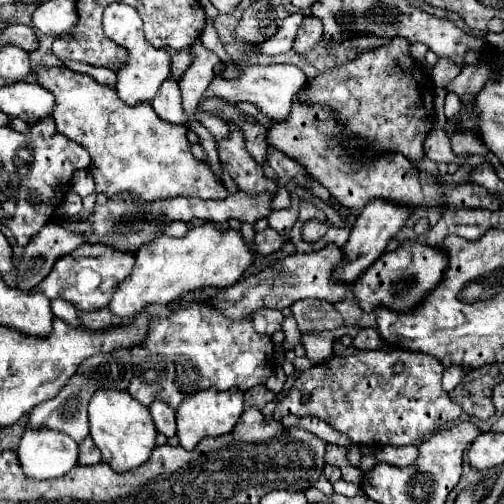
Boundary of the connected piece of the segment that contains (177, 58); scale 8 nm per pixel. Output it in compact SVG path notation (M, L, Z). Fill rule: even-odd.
M176 51L172 55L172 69L176 69L176 71L172 71L172 77L176 81L180 81L184 71L188 69L188 65L190 65L190 53L188 51Z

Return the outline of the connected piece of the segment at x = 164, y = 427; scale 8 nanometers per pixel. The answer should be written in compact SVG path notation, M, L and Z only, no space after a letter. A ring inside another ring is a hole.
M154 401L148 409L150 409L150 415L152 415L156 429L160 433L164 433L166 437L172 437L176 433L176 421L174 421L176 413L174 413L174 409L164 401Z

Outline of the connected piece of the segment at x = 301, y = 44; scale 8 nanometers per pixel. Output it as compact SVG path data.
M308 15L302 25L296 31L296 39L294 39L294 51L296 53L306 53L310 51L322 37L322 25L320 19Z

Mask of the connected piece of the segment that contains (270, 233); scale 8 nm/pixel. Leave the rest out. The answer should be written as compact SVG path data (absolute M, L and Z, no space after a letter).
M264 229L262 233L256 233L254 235L254 249L258 255L270 255L270 253L276 253L280 247L284 245L282 237L274 231L274 229Z

